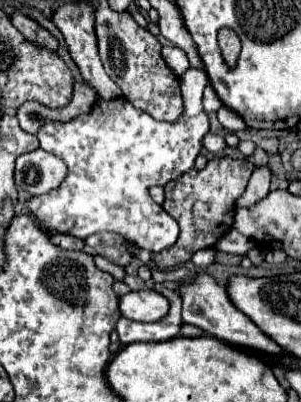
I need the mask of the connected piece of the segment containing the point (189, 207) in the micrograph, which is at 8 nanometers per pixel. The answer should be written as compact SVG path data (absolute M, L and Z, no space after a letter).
M216 156L206 164L204 170L192 168L184 176L180 176L180 180L166 184L164 186L164 190L166 190L164 210L178 222L180 236L174 246L170 246L158 254L152 254L152 262L162 270L172 268L172 266L182 266L182 264L190 262L194 252L216 246L216 242L234 224L236 200L244 194L252 172L254 172L254 166L248 160Z

